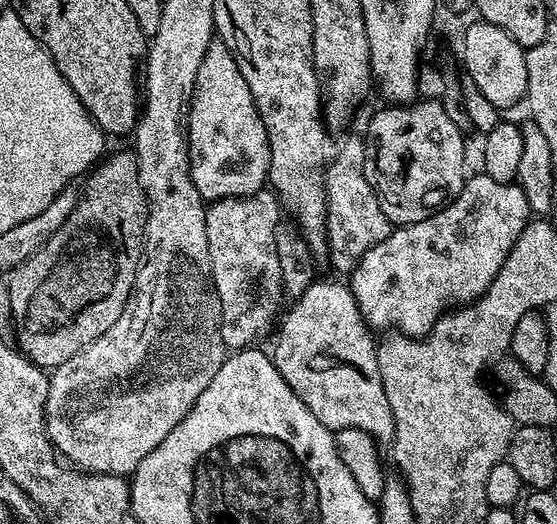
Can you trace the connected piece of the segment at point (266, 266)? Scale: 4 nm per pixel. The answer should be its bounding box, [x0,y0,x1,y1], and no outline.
[204,190,285,350]

